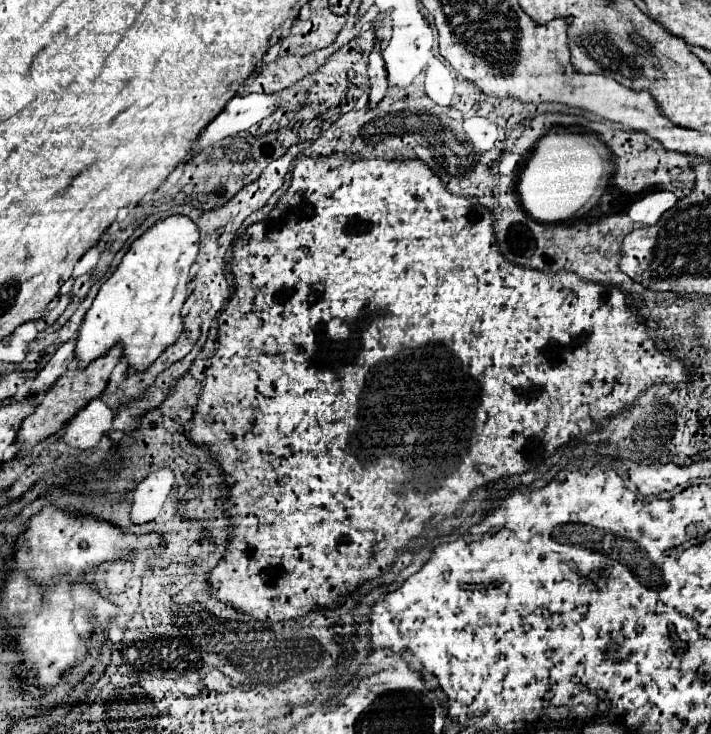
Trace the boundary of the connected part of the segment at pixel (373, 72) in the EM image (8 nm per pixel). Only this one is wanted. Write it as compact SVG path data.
M375 44L375 50L369 56L369 80L371 80L371 88L369 88L369 106L377 106L387 90L387 72L383 68L383 60L381 60L381 50L379 44Z

